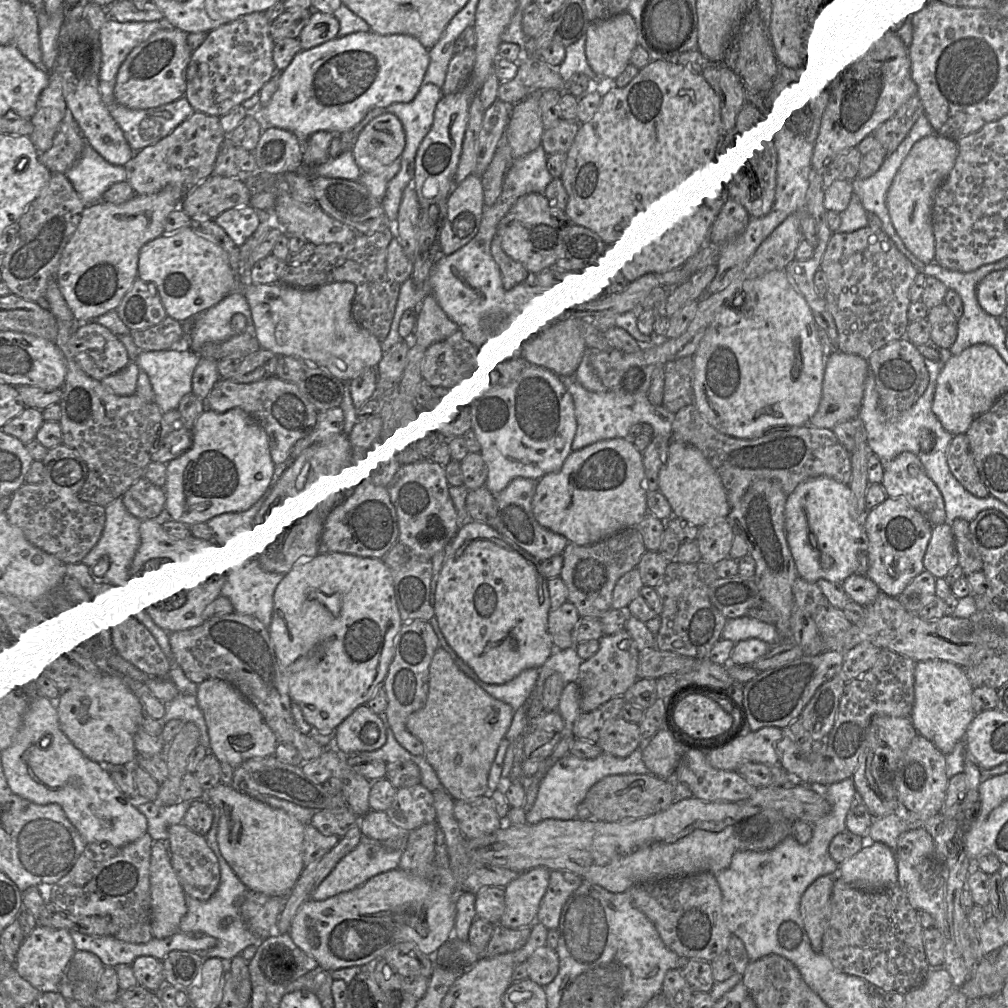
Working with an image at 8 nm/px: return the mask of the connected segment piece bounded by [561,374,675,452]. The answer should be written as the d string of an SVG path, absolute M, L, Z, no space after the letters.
M575 374L561 377L562 382L573 398L577 430L572 442L572 452L580 450L601 440L628 438L630 427L636 423L648 423L652 426L652 437L664 437L672 440L672 424L675 414L663 405L653 405L647 393L624 393L608 390L592 392L585 389L576 379Z

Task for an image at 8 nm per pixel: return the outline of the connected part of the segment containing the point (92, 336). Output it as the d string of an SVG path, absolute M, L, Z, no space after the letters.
M95 321L78 325L69 349L79 367L99 381L130 363L127 350L116 334Z

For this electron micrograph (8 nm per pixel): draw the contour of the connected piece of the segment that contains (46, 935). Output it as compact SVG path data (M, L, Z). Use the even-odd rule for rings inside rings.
M37 926L23 939L16 954L15 967L24 980L41 992L56 990L75 952L74 941L68 929Z

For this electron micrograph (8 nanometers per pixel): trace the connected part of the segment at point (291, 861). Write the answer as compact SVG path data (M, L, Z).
M222 782L205 793L210 804L220 810L220 852L240 881L249 891L287 897L304 868L304 824Z

